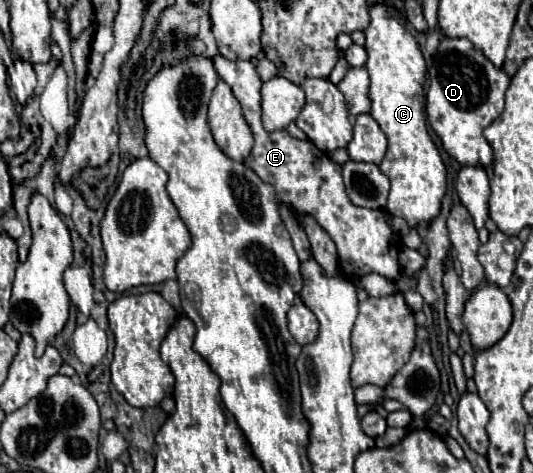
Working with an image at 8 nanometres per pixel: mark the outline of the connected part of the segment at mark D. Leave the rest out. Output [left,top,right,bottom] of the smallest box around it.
[426,38,510,166]

